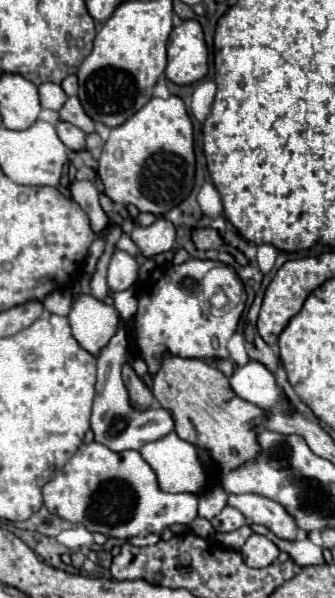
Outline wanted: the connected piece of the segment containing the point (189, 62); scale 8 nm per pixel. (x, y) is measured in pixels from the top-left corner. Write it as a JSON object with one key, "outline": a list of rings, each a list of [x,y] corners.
{"outline":[[[190,19],[184,21],[180,27],[174,27],[170,33],[170,43],[168,43],[168,67],[164,71],[166,79],[170,79],[176,85],[192,85],[204,79],[208,73],[208,49],[204,43],[202,27],[198,21]]]}

